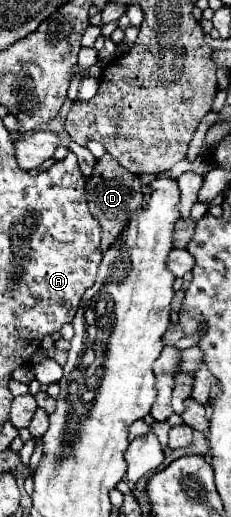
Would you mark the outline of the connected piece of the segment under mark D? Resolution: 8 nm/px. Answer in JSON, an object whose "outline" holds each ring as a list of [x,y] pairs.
{"outline":[[[109,153],[101,161],[97,161],[95,173],[87,181],[85,197],[87,197],[91,213],[99,219],[101,229],[103,229],[101,249],[109,249],[111,247],[111,241],[115,241],[115,237],[123,231],[123,225],[127,225],[127,217],[135,209],[141,209],[143,201],[145,201],[143,193],[141,193],[141,181],[139,181],[139,177],[133,175],[133,173],[129,173],[127,169],[123,169]]]}

